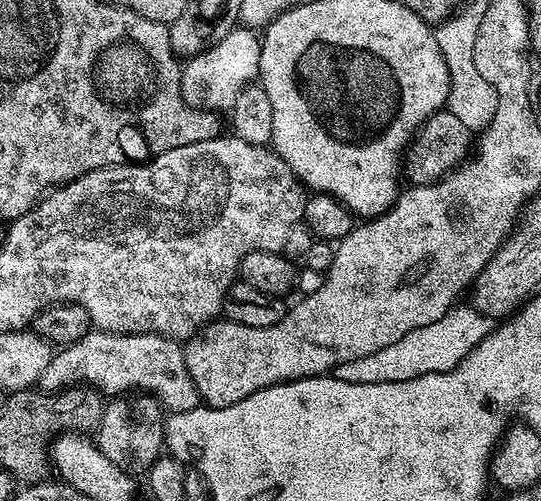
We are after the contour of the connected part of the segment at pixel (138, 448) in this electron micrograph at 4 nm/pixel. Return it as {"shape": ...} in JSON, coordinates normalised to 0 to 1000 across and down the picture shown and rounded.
{"shape":[[[246,784],[237,792],[209,792],[196,802],[176,862],[176,882],[198,920],[240,944],[274,944],[299,906],[303,880],[301,814],[292,798],[266,784]]]}

